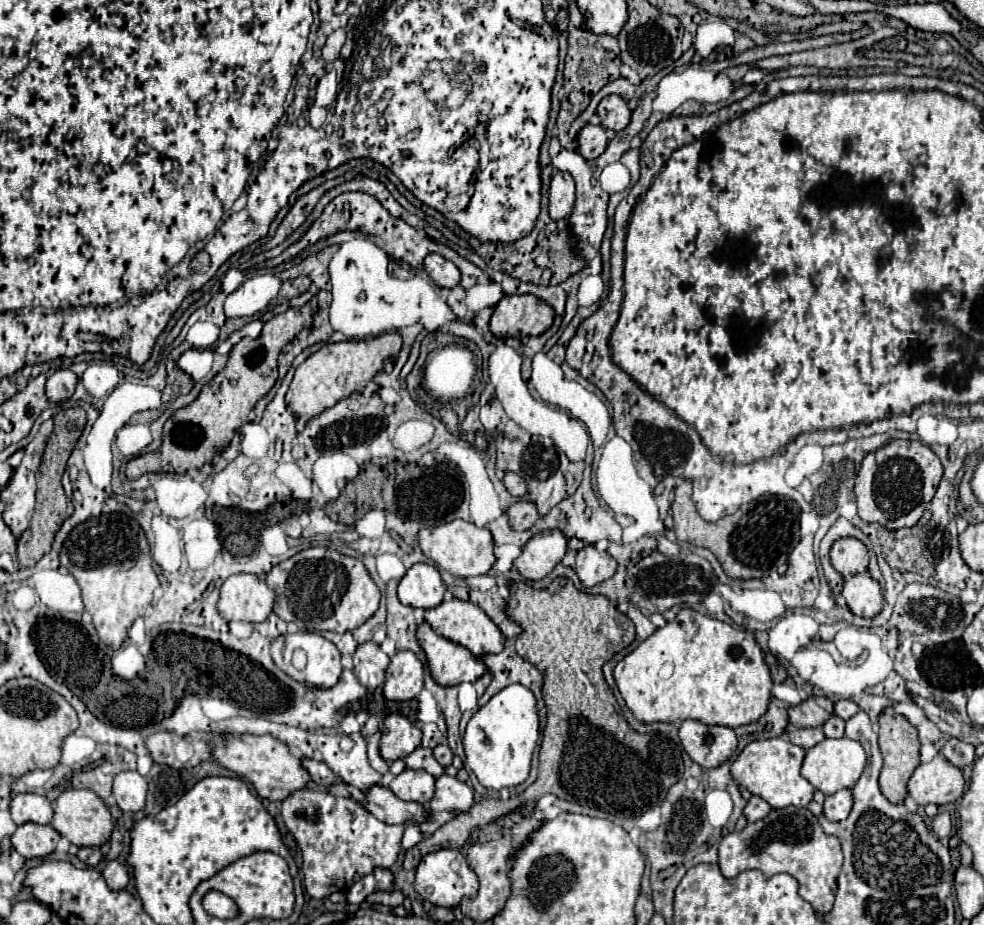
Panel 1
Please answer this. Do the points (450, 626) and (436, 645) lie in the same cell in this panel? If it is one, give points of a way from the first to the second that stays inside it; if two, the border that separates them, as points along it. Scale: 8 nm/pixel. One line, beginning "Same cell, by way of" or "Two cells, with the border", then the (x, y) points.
Two cells, with the border (425, 621), (433, 627), (437, 634), (457, 644), (461, 644), (461, 646), (470, 650), (475, 656), (482, 657)

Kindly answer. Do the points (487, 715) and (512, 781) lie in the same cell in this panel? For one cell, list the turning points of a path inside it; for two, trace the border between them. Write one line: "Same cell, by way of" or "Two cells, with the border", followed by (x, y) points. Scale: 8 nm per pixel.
Same cell, by way of (515, 744), (515, 763)

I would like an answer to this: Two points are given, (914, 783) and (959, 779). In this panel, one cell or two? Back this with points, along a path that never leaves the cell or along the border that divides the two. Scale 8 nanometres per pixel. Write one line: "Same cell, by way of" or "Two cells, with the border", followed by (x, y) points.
Same cell, by way of (929, 781)

